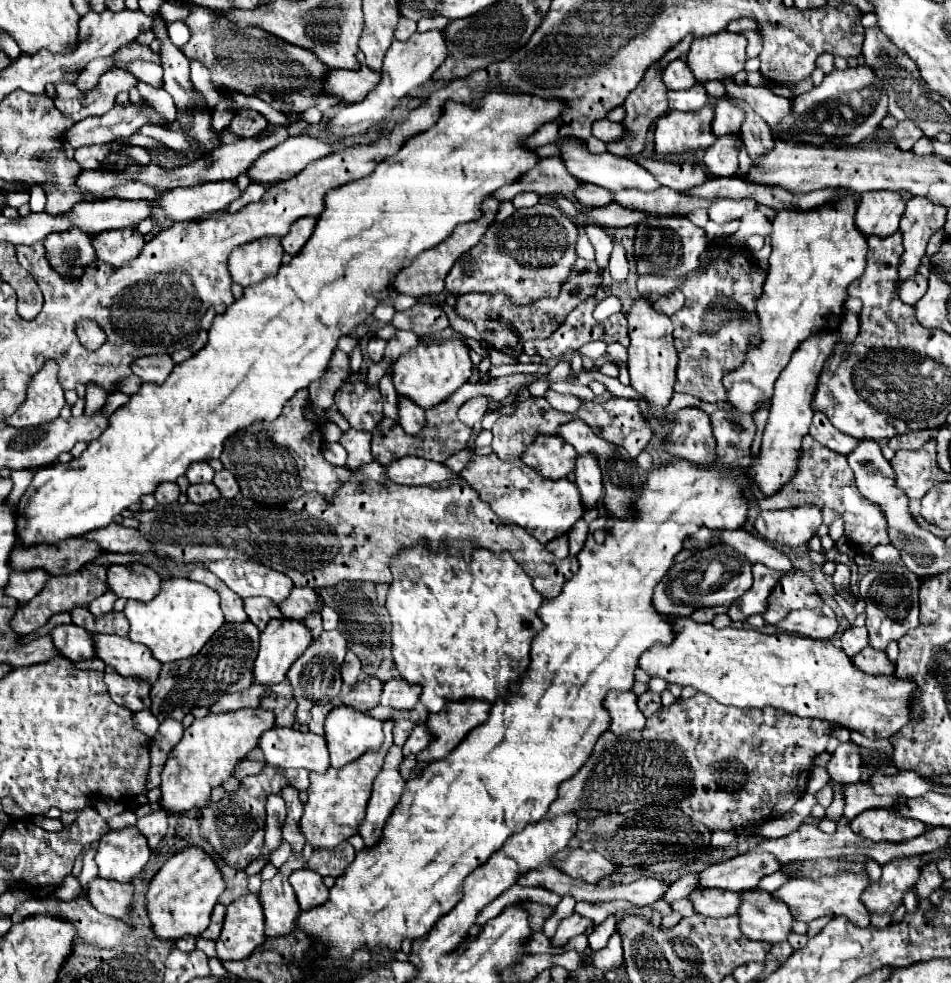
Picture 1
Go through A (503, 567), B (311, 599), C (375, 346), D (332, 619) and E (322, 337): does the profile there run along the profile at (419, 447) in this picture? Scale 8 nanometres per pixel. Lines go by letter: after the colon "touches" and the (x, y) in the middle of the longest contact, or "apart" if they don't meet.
A: apart
B: apart
C: apart
D: apart
E: apart

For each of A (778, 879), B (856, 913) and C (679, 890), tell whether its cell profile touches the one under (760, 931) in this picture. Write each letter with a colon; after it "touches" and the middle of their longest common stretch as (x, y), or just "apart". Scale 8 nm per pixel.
A: touches (764, 891)
B: touches (784, 903)
C: apart

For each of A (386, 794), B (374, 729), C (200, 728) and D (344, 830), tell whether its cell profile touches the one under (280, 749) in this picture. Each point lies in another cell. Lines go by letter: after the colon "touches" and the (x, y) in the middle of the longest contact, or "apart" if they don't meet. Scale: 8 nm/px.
A: apart
B: touches (328, 750)
C: touches (262, 734)
D: touches (319, 772)

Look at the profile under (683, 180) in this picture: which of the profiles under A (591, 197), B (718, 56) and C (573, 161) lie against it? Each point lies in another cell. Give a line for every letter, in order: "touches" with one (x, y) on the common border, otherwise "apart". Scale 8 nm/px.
A: apart
B: apart
C: touches (649, 171)

